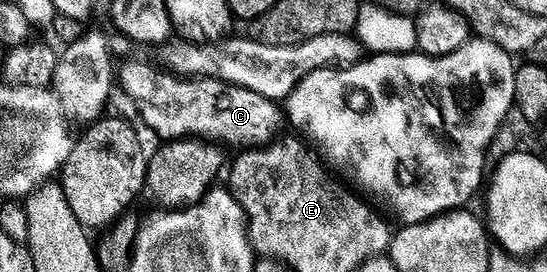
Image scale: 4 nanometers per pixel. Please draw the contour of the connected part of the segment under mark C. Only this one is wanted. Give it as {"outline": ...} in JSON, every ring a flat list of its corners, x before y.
{"outline":[[146,59,128,60,120,67,120,87,122,85,121,90,134,102,141,121,143,119,162,141,203,137,221,140,223,144,265,145,281,132,278,130,282,123,284,127,283,108,260,93,234,87,219,79,183,77,157,65]]}

